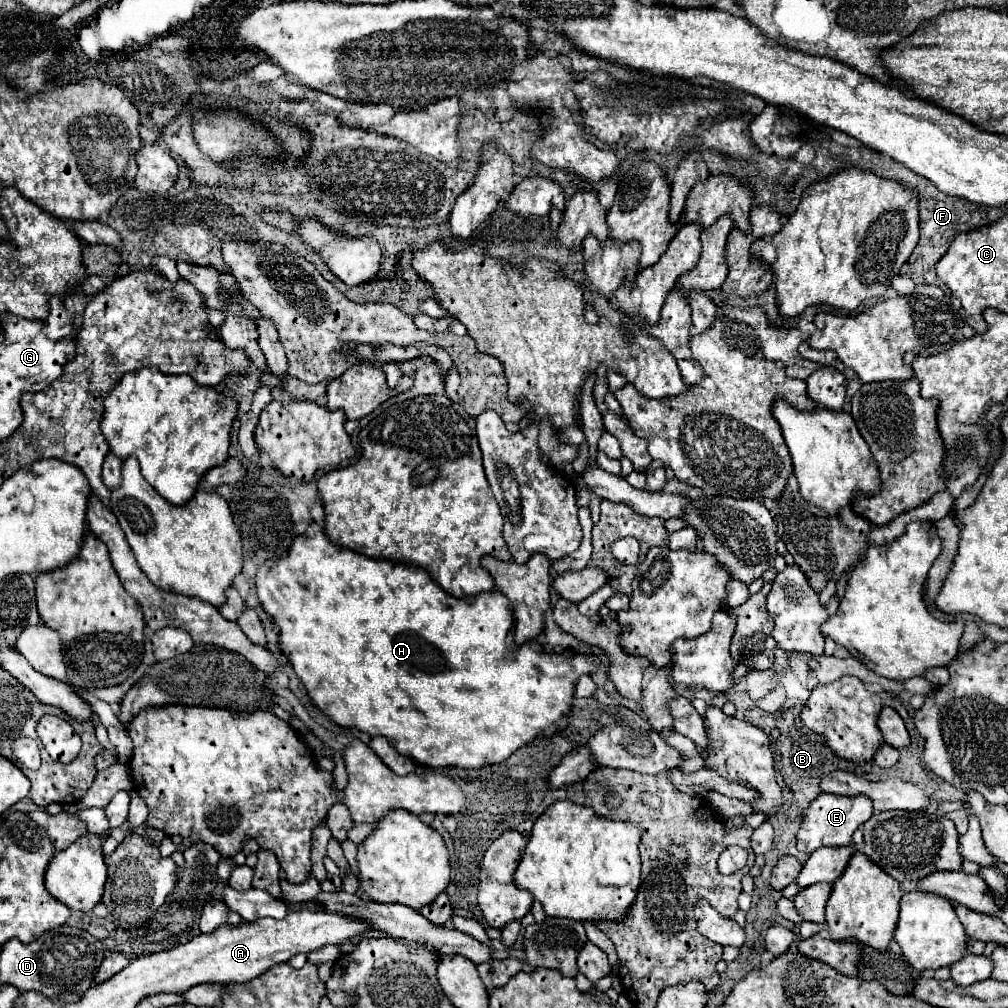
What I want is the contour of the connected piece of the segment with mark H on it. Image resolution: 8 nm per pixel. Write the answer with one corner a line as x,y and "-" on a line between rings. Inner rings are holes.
311,522
309,528
291,542
287,556
281,556
269,568
265,566
259,568
255,576
255,584
257,584
257,596
263,610
279,626
279,642
277,642
279,650
289,658
295,674
303,682
313,704
325,716
329,716
333,724
341,728
357,728
361,732
367,732
369,736
385,736
399,754
431,768
445,768
445,766
481,768
485,764
503,762
515,750
519,750
533,738
555,734
559,728
567,726
567,714
571,712
571,702
573,702
575,684
579,676
591,674
595,670
595,664
587,662
585,656
577,658
577,656
565,656
565,654
549,654
535,640
523,646
517,646
513,642
511,604
501,592
493,590
493,592
483,592
483,594
475,594
467,598
455,598
447,594
439,584
435,584
429,572
421,566
399,564
399,562
381,560
381,558
367,558
365,554
357,554
353,550
335,546
327,538
323,526
319,526
317,522

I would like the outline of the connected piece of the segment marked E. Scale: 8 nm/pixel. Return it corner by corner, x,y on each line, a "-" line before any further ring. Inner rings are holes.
821,794
817,796
805,812
805,820
797,834
797,850
813,854
821,846
847,846
851,844
853,832
873,816
873,802
867,796
835,796

